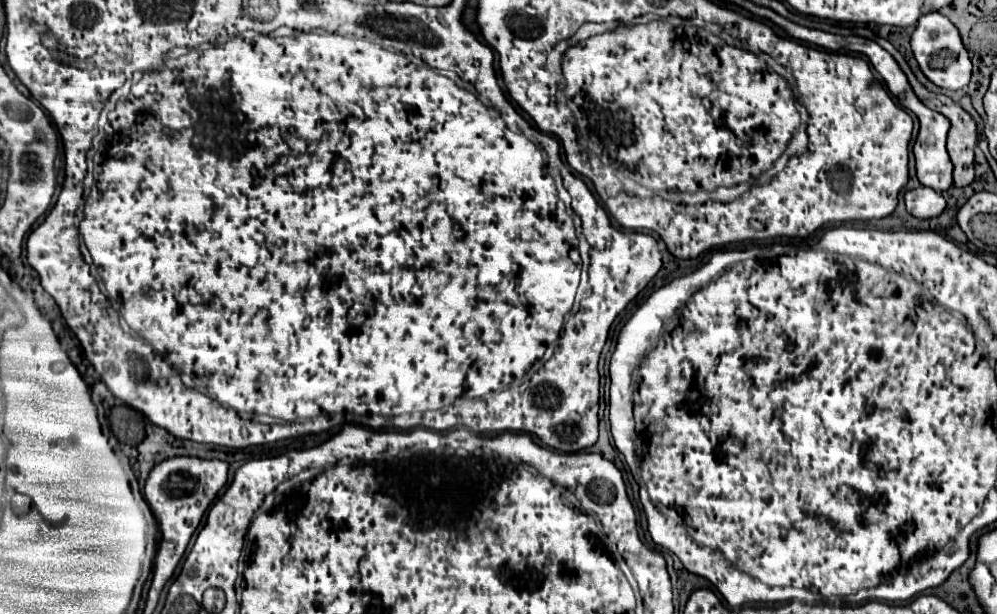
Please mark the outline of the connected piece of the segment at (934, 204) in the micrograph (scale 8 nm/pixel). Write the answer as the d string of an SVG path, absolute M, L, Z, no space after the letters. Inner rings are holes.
M919 187L919 189L905 193L905 205L913 217L931 219L931 217L937 217L943 213L943 209L947 207L947 201L941 193L929 189L929 187Z

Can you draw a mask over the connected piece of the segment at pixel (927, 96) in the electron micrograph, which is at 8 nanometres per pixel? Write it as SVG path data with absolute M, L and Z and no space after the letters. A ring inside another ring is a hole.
M893 47L889 53L891 53L891 55L897 59L897 63L903 67L903 71L905 71L905 75L907 75L907 79L909 79L911 87L915 89L917 97L919 97L927 107L931 107L931 109L935 109L935 111L943 113L943 115L951 121L949 137L947 137L947 151L949 151L949 157L951 157L953 167L955 167L955 171L953 171L953 185L957 185L957 187L965 187L965 185L969 185L969 183L975 179L975 171L973 171L975 147L979 147L979 145L981 145L981 139L979 139L979 133L977 133L977 123L975 123L975 121L973 121L973 117L971 117L971 115L969 115L969 113L967 113L959 103L955 103L951 97L927 91L927 89L917 81L917 77L913 75L911 67L909 67L909 65L907 65L907 61L905 61L905 57L903 57L895 47Z

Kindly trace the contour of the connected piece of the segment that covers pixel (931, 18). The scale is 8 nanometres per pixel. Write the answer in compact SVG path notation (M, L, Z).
M939 11L927 13L917 21L915 33L911 35L911 47L913 47L913 55L921 67L921 71L929 77L929 81L933 81L937 87L941 89L961 89L969 83L971 79L971 59L969 59L969 51L965 49L963 41L961 41L961 33L959 29Z

